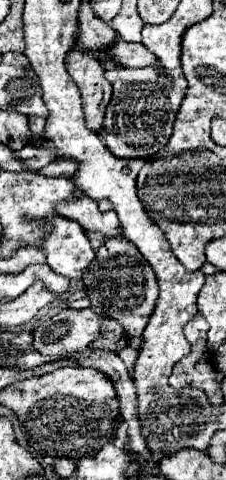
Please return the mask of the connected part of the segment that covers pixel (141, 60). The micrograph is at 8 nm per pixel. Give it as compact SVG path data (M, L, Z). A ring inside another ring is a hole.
M118 39L112 45L110 51L112 59L118 63L124 63L126 67L156 67L162 69L160 65L156 65L156 55L148 49L144 49L142 43L128 43L124 39Z

